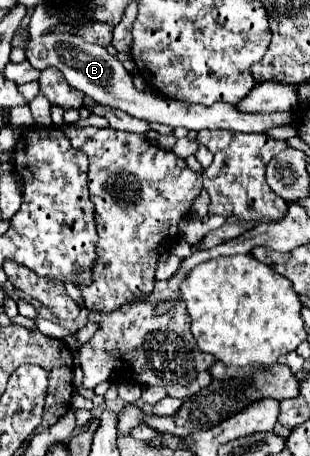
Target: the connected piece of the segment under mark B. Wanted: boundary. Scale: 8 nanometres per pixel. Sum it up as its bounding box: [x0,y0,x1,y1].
[26,31,294,133]

